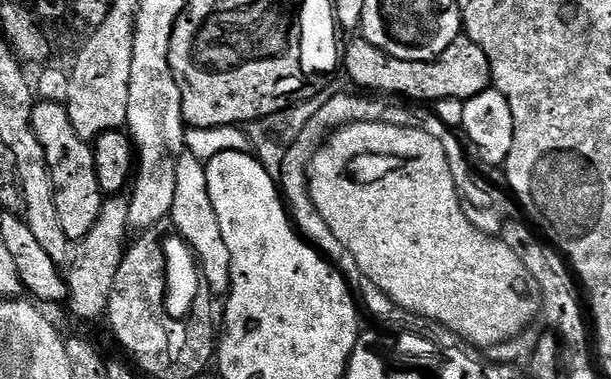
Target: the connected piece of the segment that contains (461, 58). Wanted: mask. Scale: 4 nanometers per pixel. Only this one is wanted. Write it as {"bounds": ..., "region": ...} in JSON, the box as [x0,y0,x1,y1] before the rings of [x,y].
{"bounds":[343,35,493,103],"region":[[[464,35],[453,40],[445,54],[436,57],[433,61],[395,59],[364,39],[356,40],[346,49],[344,46],[343,69],[349,72],[350,79],[358,85],[354,86],[361,91],[382,89],[385,93],[394,93],[397,96],[394,98],[408,99],[413,103],[429,103],[425,101],[436,103],[443,99],[459,99],[468,103],[480,93],[486,92],[493,79],[491,67],[487,63],[487,55],[483,55],[483,51],[479,51],[477,44]]]}

